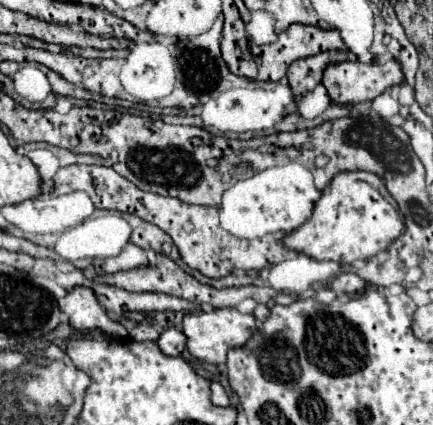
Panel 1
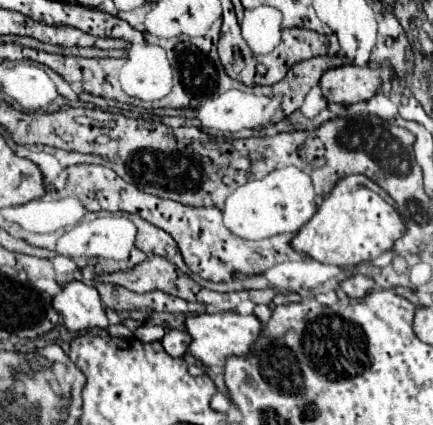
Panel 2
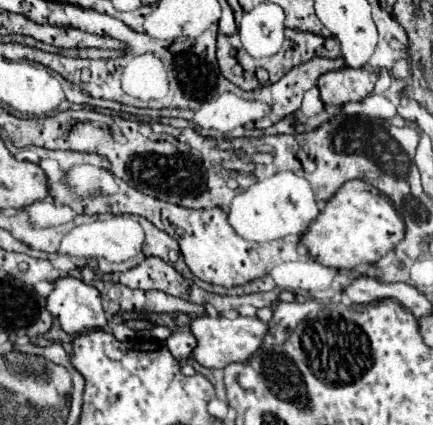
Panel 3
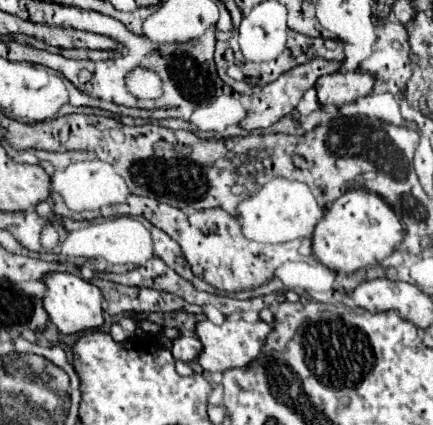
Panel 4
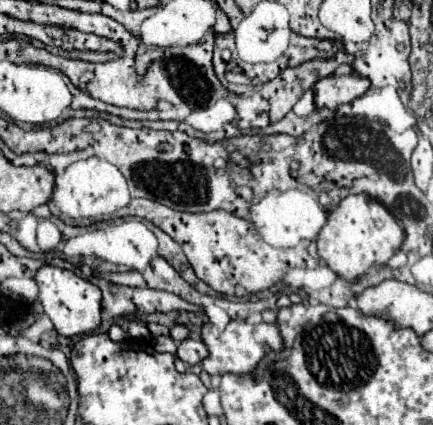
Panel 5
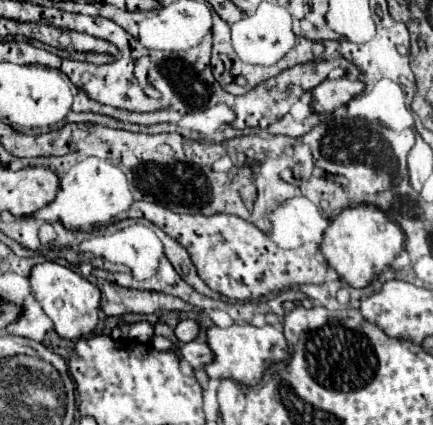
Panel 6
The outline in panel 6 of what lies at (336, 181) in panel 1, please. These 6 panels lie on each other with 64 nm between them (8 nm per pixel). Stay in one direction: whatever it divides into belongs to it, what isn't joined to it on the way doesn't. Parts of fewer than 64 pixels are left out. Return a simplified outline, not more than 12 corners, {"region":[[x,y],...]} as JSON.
{"region":[[370,204],[344,208],[320,242],[364,288],[402,252],[402,228]]}

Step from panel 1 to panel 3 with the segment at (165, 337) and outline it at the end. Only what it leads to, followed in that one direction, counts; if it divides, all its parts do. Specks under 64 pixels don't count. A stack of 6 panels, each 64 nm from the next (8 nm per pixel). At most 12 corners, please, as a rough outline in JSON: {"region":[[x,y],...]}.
{"region":[[174,332],[166,348],[176,360],[190,358],[196,338]]}

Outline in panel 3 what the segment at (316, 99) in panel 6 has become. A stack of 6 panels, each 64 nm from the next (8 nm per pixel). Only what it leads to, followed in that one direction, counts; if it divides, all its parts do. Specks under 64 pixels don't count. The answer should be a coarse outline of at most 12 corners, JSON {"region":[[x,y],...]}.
{"region":[[340,68],[320,76],[324,104],[344,106],[372,94],[378,72]]}

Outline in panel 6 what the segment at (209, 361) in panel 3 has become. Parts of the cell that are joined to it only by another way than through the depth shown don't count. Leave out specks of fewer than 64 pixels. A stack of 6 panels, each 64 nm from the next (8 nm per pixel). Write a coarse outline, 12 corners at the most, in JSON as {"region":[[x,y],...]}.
{"region":[[212,326],[210,378],[258,384],[284,360],[282,326]]}

